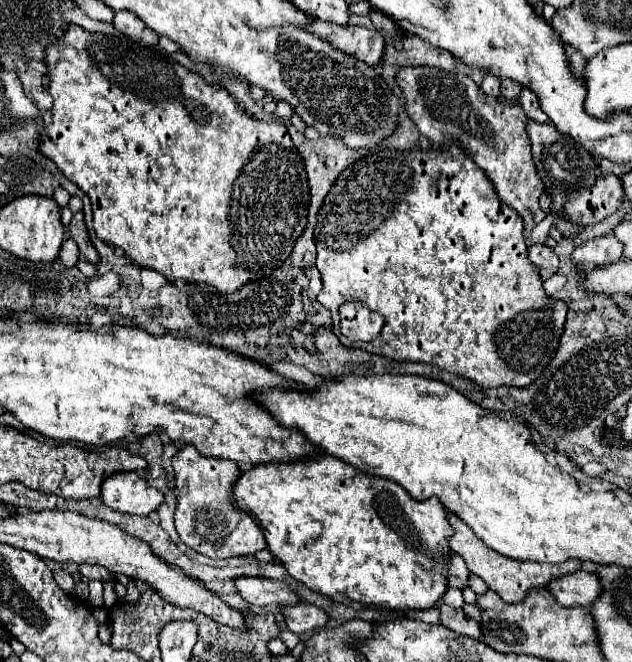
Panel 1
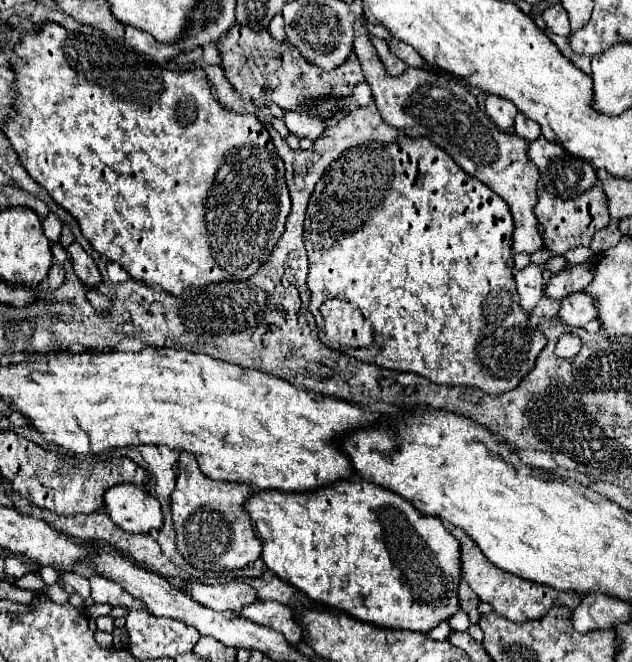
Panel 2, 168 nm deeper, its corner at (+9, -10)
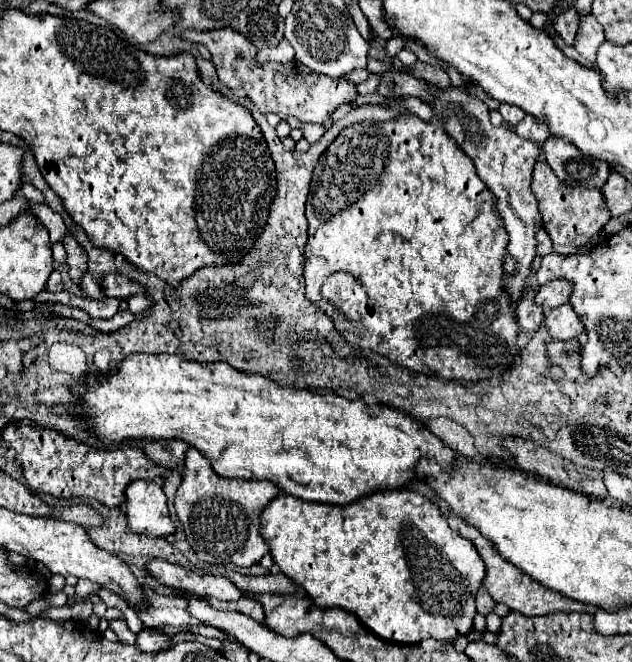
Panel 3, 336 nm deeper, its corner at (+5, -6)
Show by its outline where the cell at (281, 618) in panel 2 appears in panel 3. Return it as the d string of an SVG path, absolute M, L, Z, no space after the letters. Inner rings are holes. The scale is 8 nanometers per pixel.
M241 597L241 599L237 599L237 601L217 601L217 599L205 599L211 607L217 607L217 609L221 609L221 611L241 611L241 613L245 613L245 615L249 615L249 617L253 617L255 621L263 621L263 607L261 607L261 603L259 601L255 601L255 599L251 599L251 597Z

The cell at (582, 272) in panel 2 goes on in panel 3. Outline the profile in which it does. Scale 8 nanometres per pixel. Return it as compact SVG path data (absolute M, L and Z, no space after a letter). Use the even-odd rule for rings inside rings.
M557 279L555 283L551 281L551 283L543 285L543 287L539 287L539 291L535 293L535 299L533 299L533 301L535 301L539 307L543 307L545 311L547 311L547 309L555 309L555 307L567 303L569 291L571 291L571 283Z

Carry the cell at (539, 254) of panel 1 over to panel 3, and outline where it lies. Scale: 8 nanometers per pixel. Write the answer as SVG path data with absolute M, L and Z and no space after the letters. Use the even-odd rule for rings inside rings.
M527 285L523 299L519 301L519 305L515 309L515 313L517 313L515 315L517 317L517 325L519 325L519 329L523 333L537 331L541 327L541 323L543 323L543 317L545 317L543 309L533 303L533 297L535 297L535 289L531 285Z

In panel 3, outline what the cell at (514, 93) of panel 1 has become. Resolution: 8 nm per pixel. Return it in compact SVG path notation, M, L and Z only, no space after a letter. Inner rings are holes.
M501 105L499 113L501 113L503 119L505 119L509 125L513 125L513 127L525 117L525 113L523 113L519 107L515 107L515 105Z

